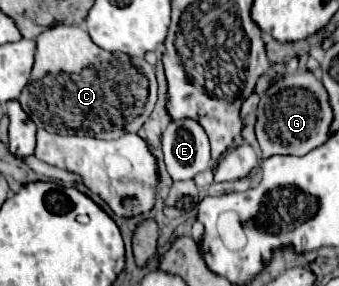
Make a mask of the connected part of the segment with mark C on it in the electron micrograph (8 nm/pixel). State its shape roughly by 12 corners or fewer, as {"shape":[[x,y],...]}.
{"shape":[[84,27],[36,39],[22,109],[50,133],[136,133],[156,103],[142,57]]}

